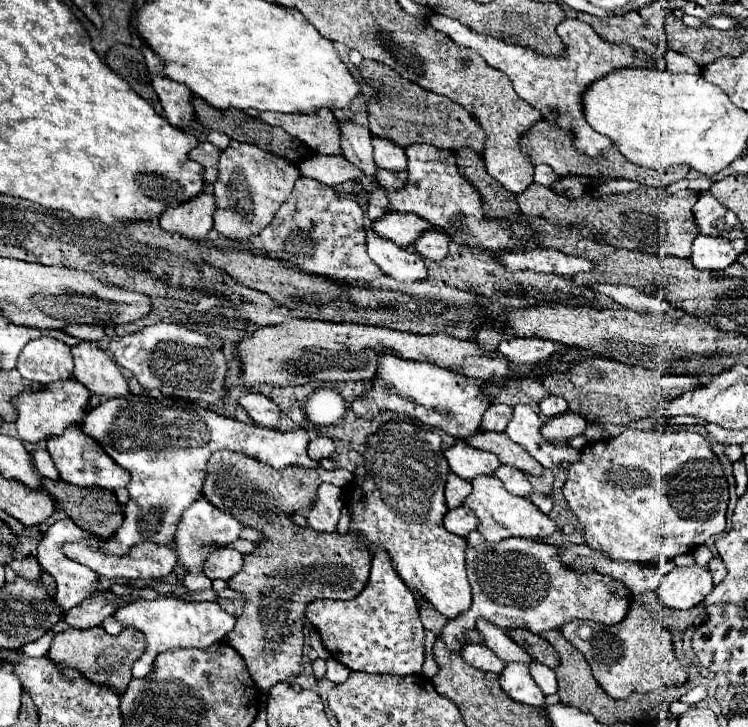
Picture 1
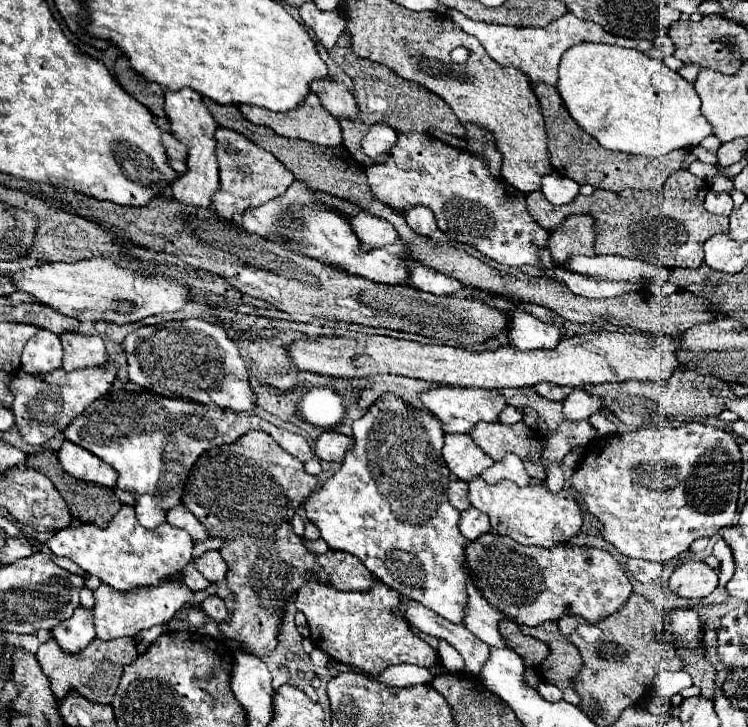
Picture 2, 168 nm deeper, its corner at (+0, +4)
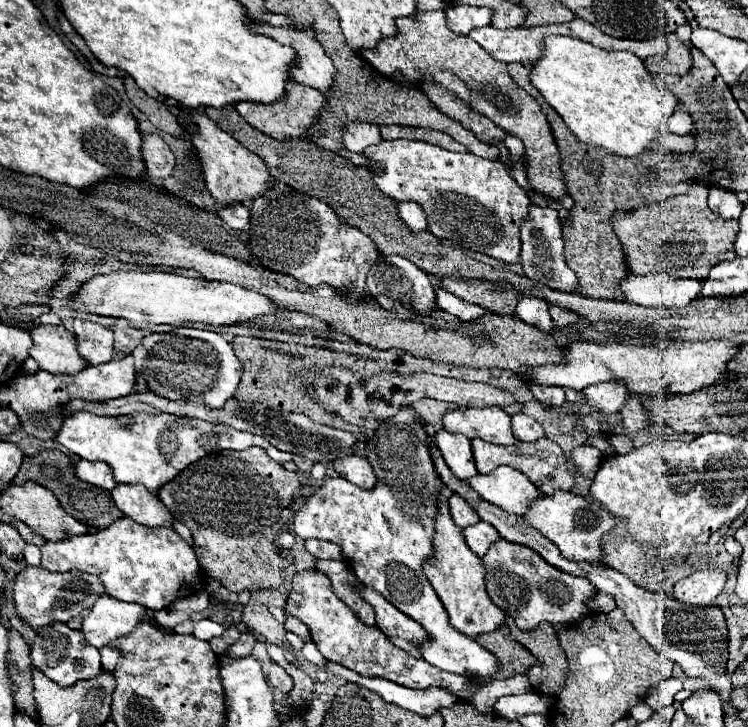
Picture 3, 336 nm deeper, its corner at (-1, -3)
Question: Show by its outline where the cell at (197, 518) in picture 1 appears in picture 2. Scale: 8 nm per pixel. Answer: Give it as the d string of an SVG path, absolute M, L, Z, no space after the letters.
M167 583L151 589L139 589L121 593L111 589L109 585L101 585L95 589L95 631L97 637L103 641L119 639L119 637L135 637L139 631L149 629L153 625L167 625L169 619L175 615L177 609L181 609L185 603L189 603L195 597L197 591L189 589L185 583Z

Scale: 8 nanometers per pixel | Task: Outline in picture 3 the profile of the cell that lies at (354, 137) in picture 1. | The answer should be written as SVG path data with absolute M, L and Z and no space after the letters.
M252 20L250 28L258 34L266 34L274 38L280 44L288 44L296 52L296 60L290 66L290 78L294 78L300 84L312 86L320 90L324 96L328 96L328 90L334 82L336 68L332 60L324 54L322 46L316 42L312 28L298 32L292 28L282 26L270 26L260 20Z

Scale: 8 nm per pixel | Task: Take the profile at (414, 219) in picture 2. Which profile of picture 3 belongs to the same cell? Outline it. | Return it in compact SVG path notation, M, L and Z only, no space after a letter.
M400 202L398 204L398 214L412 232L420 232L420 230L426 228L424 210L416 202Z

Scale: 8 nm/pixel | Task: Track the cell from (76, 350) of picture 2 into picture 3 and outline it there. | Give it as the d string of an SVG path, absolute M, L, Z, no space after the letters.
M32 324L28 328L28 334L32 336L32 348L30 356L40 364L40 370L52 372L52 374L76 374L82 368L86 368L84 358L78 354L76 338L64 328L64 326L44 326L44 324Z

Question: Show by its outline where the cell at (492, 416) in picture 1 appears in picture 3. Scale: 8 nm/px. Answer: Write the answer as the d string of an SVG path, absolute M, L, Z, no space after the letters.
M522 412L512 416L512 432L518 440L524 440L524 442L536 442L538 438L542 438L542 426L534 418Z

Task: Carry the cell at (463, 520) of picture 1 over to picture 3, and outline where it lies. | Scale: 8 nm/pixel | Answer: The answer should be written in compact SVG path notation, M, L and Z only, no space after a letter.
M478 522L478 524L474 524L474 526L464 528L464 538L466 538L468 548L470 548L476 556L482 558L482 556L488 552L490 544L492 544L496 538L500 538L500 536L498 536L496 528L492 528L492 524L488 524L488 522Z

